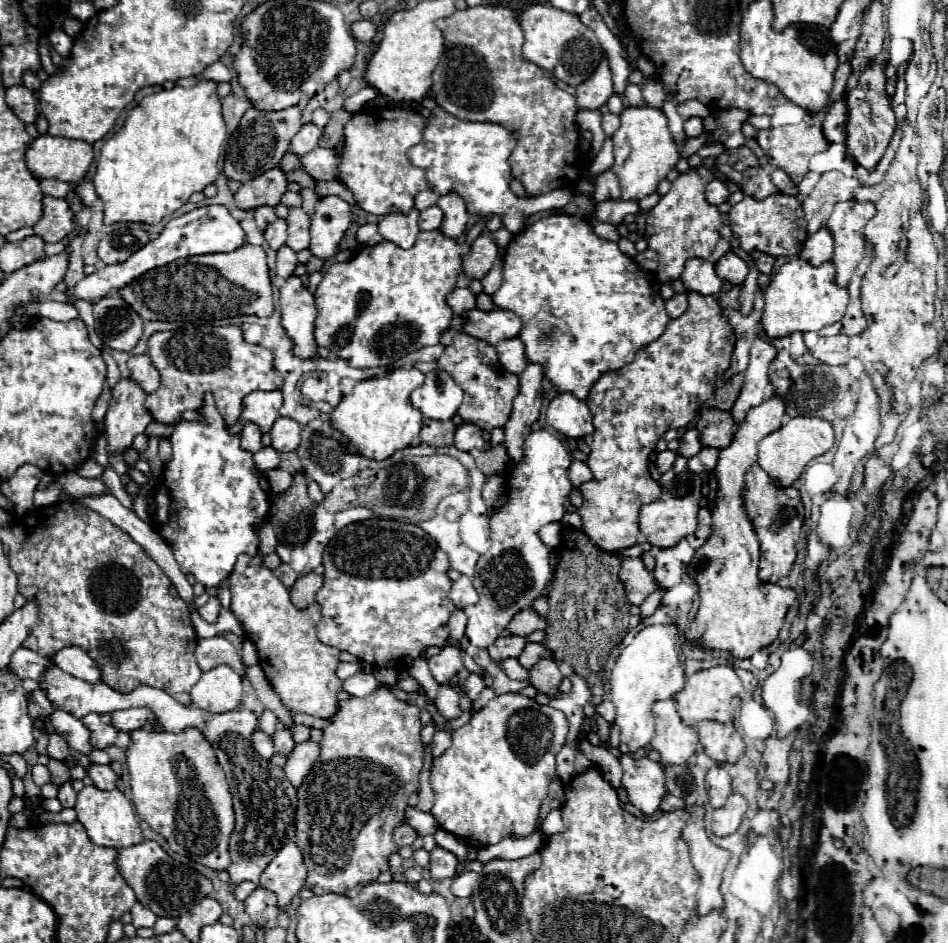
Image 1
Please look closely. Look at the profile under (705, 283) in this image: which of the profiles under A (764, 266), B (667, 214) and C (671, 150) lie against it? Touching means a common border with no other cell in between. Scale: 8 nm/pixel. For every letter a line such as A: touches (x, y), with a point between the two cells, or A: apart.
A: apart
B: touches (689, 259)
C: apart

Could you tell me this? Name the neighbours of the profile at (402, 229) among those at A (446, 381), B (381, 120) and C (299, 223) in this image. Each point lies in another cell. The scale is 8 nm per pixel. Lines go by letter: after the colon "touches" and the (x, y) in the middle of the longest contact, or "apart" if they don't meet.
A: apart
B: touches (399, 212)
C: apart

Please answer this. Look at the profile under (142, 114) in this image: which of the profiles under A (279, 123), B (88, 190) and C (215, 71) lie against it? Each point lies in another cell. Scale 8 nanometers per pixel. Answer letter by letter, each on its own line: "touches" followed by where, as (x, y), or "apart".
A: touches (222, 153)
B: touches (94, 188)
C: touches (209, 79)

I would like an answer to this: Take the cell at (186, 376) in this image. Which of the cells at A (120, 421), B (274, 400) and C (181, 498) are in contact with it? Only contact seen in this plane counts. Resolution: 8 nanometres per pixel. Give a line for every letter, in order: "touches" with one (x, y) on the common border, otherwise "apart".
A: touches (147, 409)
B: touches (249, 393)
C: touches (215, 406)

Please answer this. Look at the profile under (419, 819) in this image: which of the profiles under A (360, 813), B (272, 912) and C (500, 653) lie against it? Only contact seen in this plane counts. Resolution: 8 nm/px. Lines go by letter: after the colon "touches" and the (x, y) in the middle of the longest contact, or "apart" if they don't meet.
A: touches (404, 812)
B: apart
C: apart

